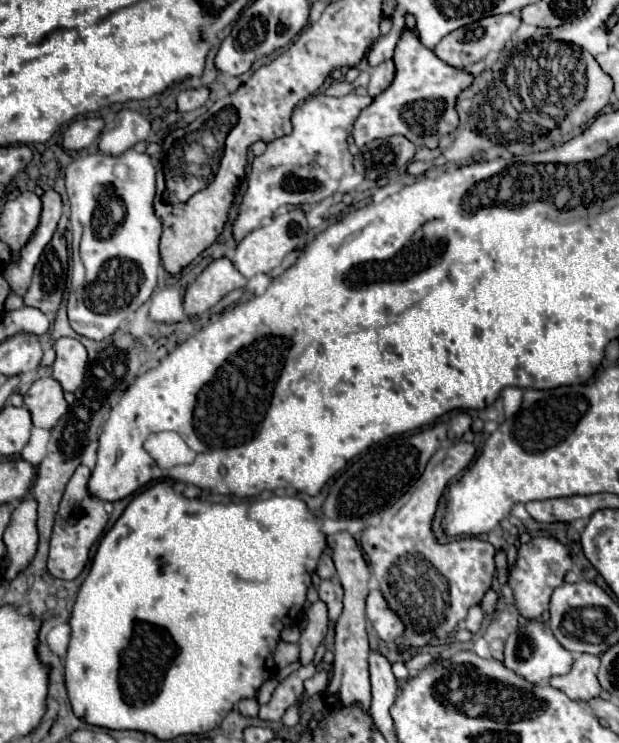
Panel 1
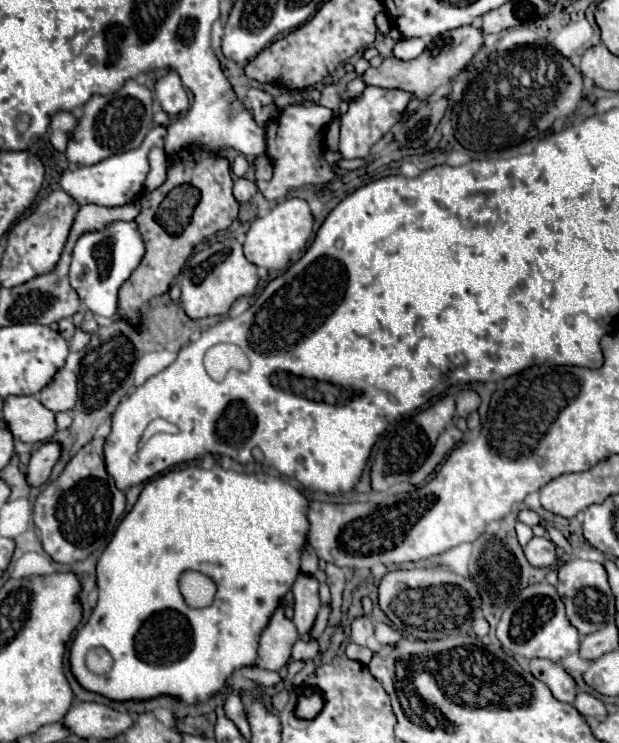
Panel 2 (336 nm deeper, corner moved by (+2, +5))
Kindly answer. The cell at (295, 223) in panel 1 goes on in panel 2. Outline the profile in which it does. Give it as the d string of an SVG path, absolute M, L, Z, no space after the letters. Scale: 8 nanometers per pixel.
M290 198L286 202L280 202L264 218L252 222L250 230L246 232L244 256L254 266L262 266L266 270L284 270L292 262L292 254L300 252L308 244L312 236L312 228L314 228L314 218L310 214L306 200Z

